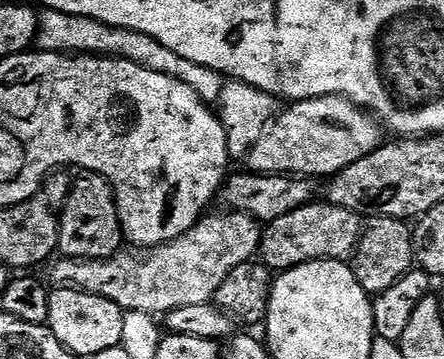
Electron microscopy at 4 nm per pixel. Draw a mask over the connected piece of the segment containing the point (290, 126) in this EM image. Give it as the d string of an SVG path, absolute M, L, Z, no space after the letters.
M331 94L330 96L322 96L321 98L311 98L310 100L302 100L301 102L293 102L287 107L289 110L281 109L274 119L262 132L262 136L254 145L249 148L246 155L247 169L253 174L298 174L306 178L315 178L317 180L327 179L329 176L342 172L342 168L350 168L350 164L354 164L354 160L362 160L362 156L366 156L370 152L374 152L382 145L382 137L380 138L380 130L382 126L379 121L369 111L359 107L356 103L351 102L349 98L342 97L341 94Z

